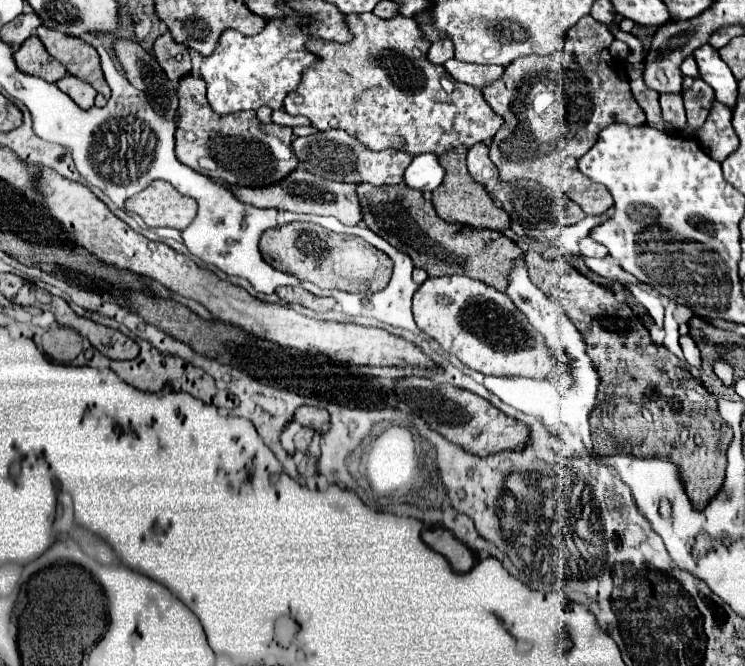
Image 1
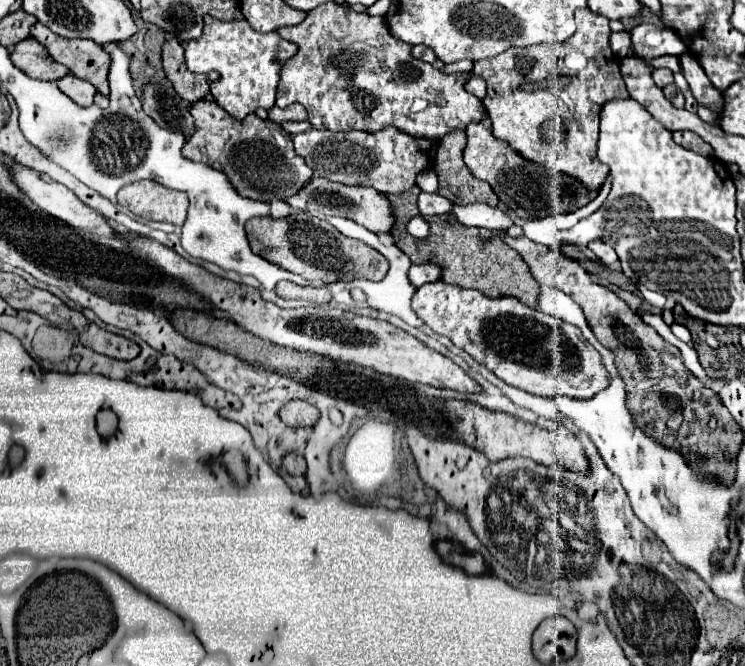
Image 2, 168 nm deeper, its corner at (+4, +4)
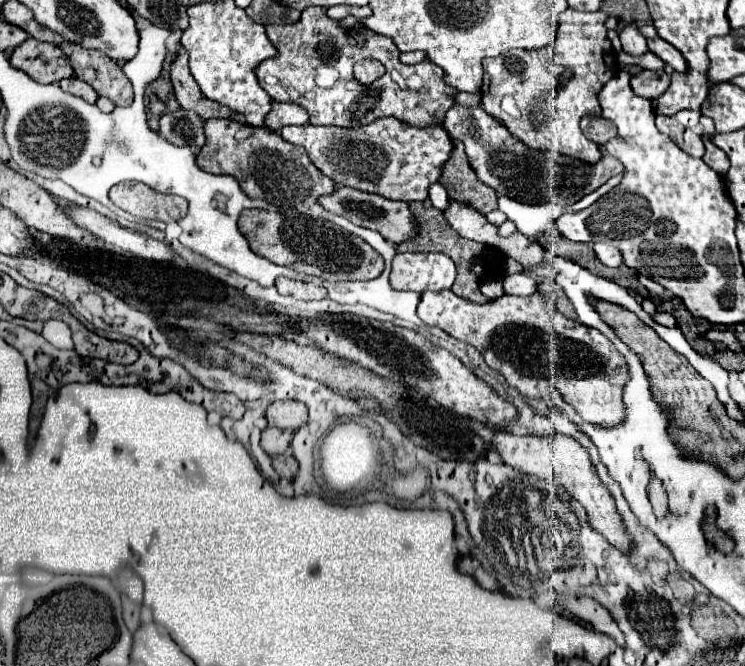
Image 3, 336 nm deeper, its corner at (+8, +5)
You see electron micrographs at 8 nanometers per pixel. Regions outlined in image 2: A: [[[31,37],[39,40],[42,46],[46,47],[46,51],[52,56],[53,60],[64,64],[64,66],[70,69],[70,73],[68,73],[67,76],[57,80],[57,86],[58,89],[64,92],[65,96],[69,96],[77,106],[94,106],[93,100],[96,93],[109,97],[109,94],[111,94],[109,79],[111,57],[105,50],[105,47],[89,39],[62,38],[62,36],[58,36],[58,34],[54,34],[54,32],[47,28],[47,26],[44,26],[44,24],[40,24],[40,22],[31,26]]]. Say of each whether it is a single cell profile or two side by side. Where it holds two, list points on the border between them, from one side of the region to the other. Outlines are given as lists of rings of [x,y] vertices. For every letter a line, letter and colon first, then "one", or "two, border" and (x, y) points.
A: two, border (70, 73), (85, 79), (97, 92)

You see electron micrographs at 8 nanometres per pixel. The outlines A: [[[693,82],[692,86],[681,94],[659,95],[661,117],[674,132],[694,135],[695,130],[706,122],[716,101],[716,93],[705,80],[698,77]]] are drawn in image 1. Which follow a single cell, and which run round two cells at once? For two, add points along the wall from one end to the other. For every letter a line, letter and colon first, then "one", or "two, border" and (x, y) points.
A: two, border (681, 94), (682, 107), (687, 123), (686, 131)

